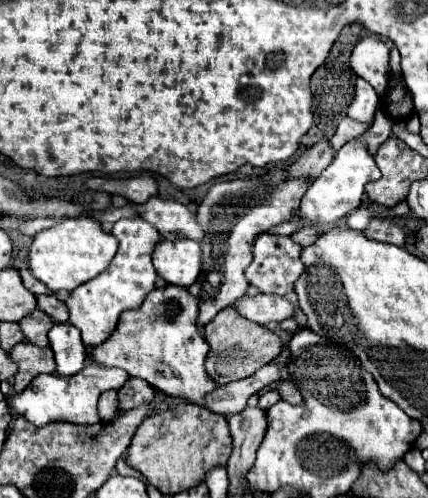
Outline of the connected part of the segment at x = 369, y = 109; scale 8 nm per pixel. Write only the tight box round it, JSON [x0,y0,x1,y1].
[347,79,379,125]

